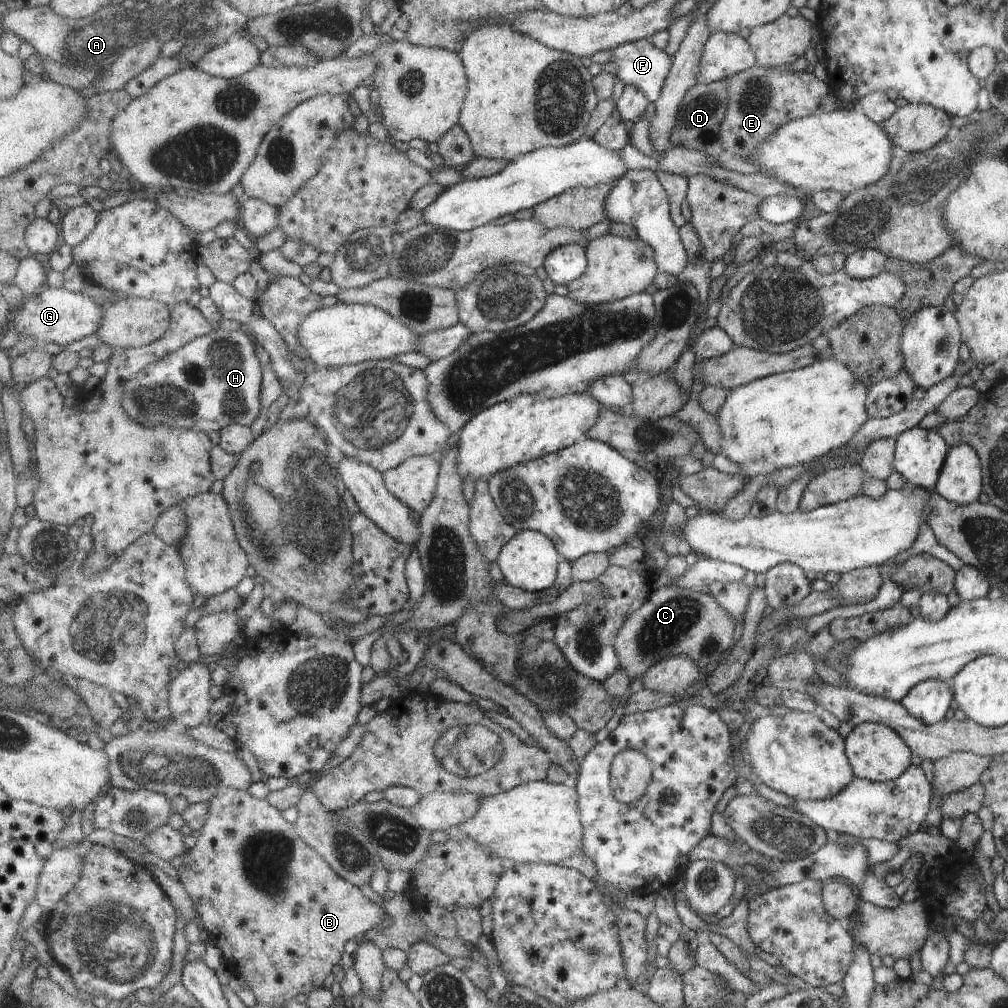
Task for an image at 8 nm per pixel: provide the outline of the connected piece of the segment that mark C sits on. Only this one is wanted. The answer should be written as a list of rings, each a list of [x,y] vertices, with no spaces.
[[[672,584],[664,585],[653,591],[648,602],[621,628],[616,639],[620,667],[627,672],[630,680],[641,679],[656,663],[673,656],[686,655],[703,671],[703,666],[719,662],[723,652],[729,650],[733,626],[732,617],[717,605],[710,594],[674,587]]]

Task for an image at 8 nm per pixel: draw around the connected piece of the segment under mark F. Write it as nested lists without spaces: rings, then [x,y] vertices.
[[[649,39],[620,45],[612,50],[611,55],[611,62],[618,69],[618,79],[625,86],[639,88],[650,102],[656,104],[672,70],[673,57],[655,48]]]

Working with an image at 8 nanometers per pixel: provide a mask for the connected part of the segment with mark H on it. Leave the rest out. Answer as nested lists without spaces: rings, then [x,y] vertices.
[[[216,329],[208,336],[192,341],[178,352],[165,356],[145,368],[133,381],[126,385],[124,408],[139,423],[153,426],[175,426],[177,429],[200,429],[205,433],[221,432],[231,424],[253,426],[253,422],[264,413],[262,404],[261,362],[255,354],[254,342],[243,332],[227,332]]]

